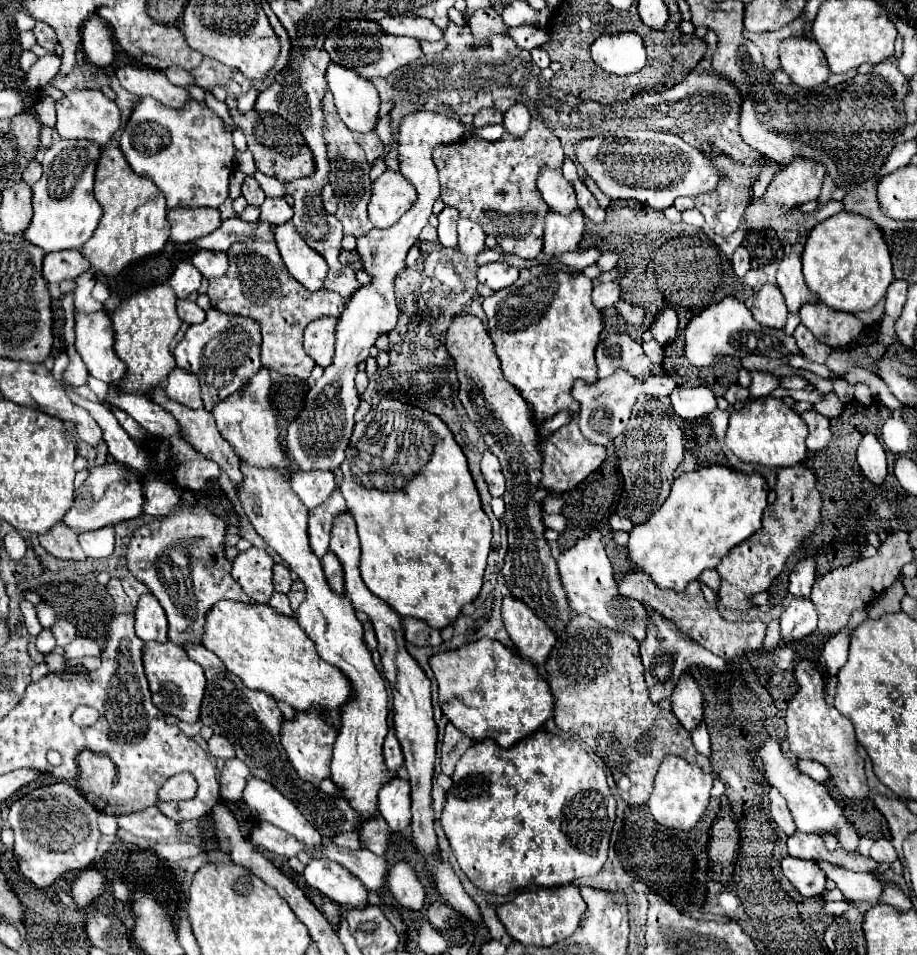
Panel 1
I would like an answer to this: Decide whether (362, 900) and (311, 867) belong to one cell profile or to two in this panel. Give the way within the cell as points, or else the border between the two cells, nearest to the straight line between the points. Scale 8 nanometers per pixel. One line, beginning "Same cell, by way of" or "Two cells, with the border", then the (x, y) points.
Same cell, by way of (335, 881)

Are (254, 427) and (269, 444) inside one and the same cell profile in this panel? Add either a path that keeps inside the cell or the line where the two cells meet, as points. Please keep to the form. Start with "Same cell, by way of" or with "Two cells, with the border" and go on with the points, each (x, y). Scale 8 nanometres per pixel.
Same cell, by way of (263, 432)

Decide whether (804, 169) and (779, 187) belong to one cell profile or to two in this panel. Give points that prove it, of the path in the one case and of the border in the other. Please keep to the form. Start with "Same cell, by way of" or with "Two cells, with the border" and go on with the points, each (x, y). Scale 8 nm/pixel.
Same cell, by way of (795, 182)

